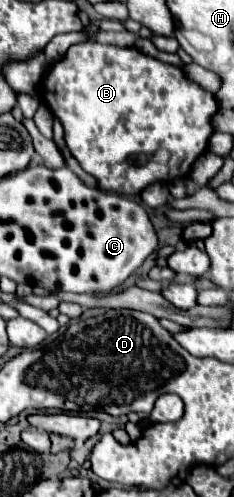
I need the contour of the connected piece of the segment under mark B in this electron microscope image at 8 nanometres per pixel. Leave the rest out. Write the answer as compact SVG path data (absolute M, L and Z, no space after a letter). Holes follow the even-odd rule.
M92 41L72 45L58 63L50 65L48 73L42 77L40 95L50 113L60 119L70 153L80 167L96 179L98 189L126 197L140 195L152 183L172 183L178 177L186 177L192 163L206 151L214 133L212 119L218 113L216 97L198 83L186 79L180 67L162 63L136 47ZM158 151L166 151L168 161L156 161Z

